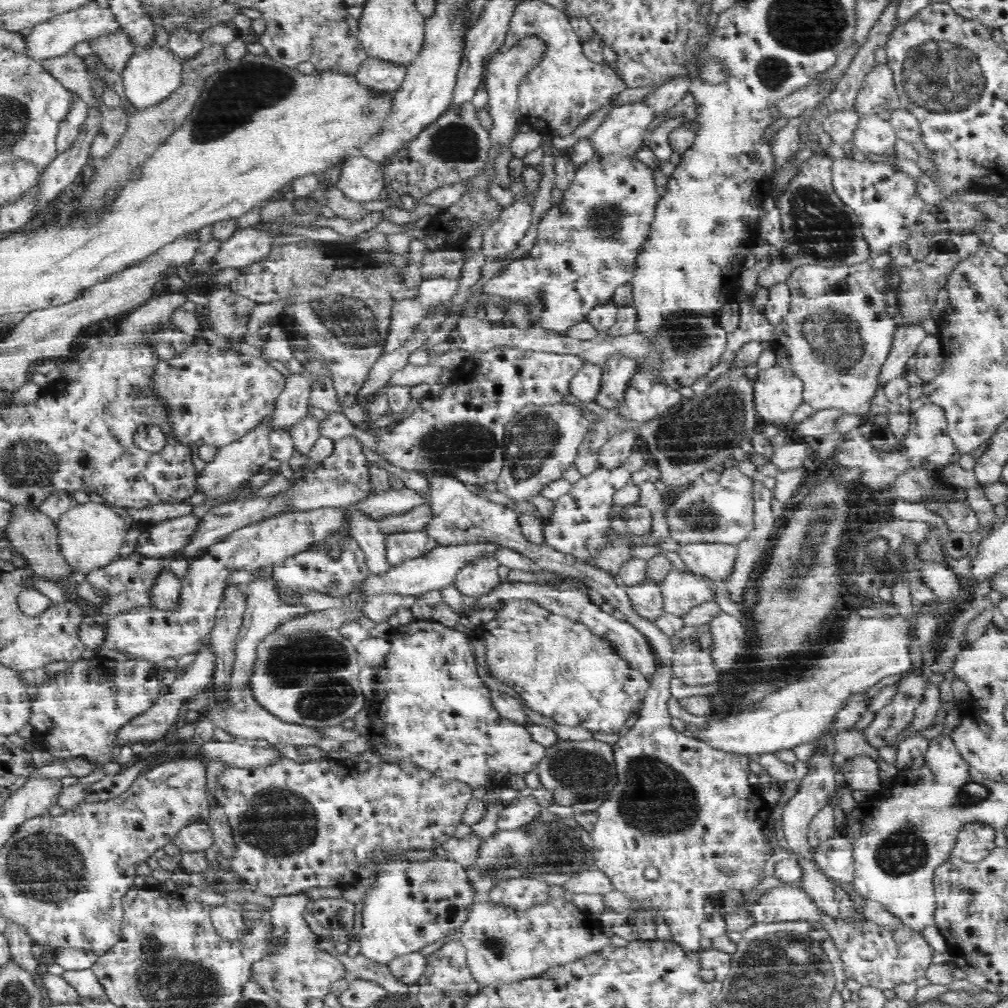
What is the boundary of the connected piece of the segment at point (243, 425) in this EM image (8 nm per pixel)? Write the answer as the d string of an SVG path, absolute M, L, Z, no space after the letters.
M203 337L195 338L194 344L172 360L160 360L156 364L156 390L170 407L172 425L176 437L188 446L212 445L223 447L240 440L246 433L255 429L264 418L273 412L275 401L285 385L282 373L270 366L264 359L239 354L226 348L214 347Z

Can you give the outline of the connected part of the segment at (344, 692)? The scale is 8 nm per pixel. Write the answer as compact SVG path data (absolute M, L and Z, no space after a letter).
M330 630L326 633L303 633L289 638L272 634L256 651L258 651L258 658L256 658L254 676L251 680L252 691L258 702L278 718L286 722L328 728L342 726L344 720L354 719L364 708L366 696L362 693L358 682L358 672L362 664L355 646L342 637L339 630Z

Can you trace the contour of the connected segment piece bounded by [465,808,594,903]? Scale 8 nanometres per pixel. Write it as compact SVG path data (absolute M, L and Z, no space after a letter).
M542 808L539 815L528 824L514 830L497 830L490 838L485 838L478 847L476 860L473 860L472 864L465 867L465 871L473 890L473 899L477 903L488 901L490 890L502 880L530 876L548 884L552 874L554 876L562 876L562 873L577 874L580 871L589 869L593 861L591 833L584 830L574 816L561 818L548 811L547 808Z

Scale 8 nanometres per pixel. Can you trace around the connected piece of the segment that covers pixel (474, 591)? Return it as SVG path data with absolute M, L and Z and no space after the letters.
M495 557L478 558L460 570L454 585L464 596L486 596L502 584L499 566Z

